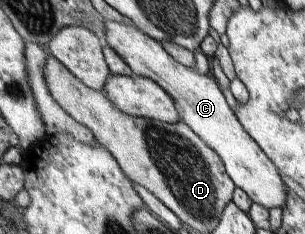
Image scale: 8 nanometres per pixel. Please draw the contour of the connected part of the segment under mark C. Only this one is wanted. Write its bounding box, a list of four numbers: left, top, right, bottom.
[103,20,288,210]

